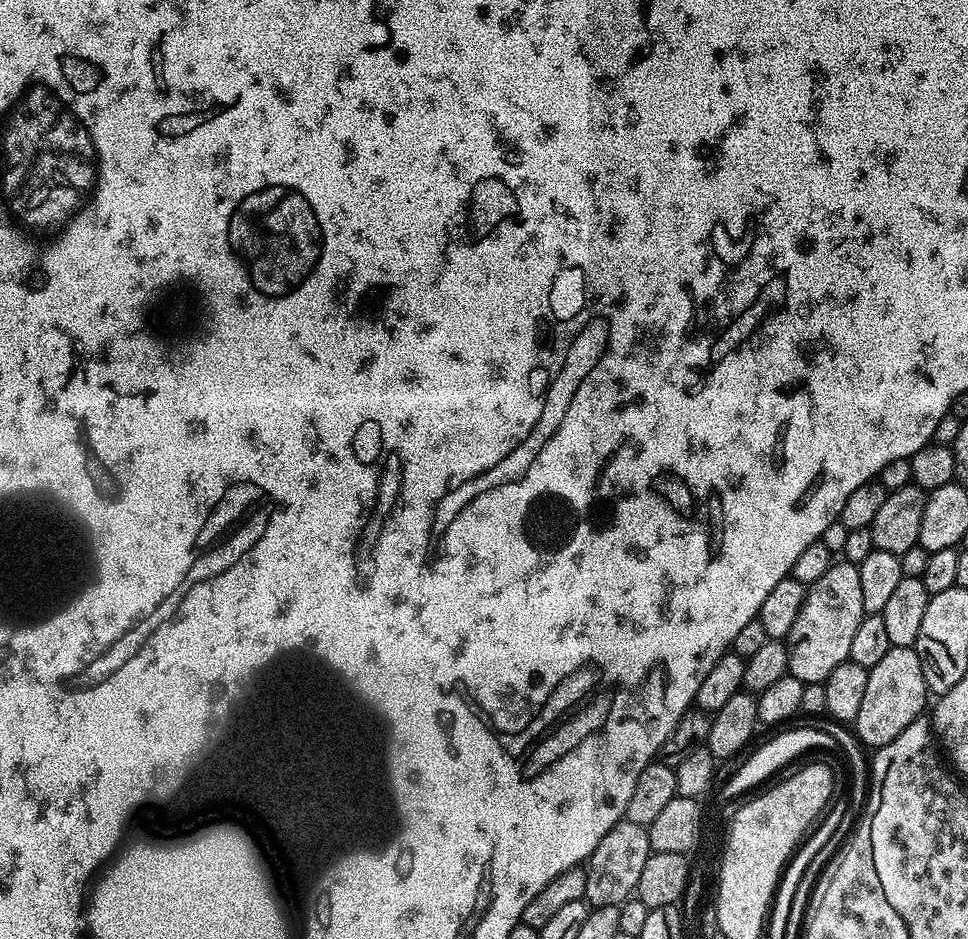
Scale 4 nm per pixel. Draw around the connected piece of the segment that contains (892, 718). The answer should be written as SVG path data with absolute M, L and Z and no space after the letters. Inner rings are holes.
M915 647L891 648L879 660L878 666L868 669L866 695L854 721L854 735L861 745L875 750L894 742L910 722L925 715L924 703L930 699L928 683L922 674L922 662Z

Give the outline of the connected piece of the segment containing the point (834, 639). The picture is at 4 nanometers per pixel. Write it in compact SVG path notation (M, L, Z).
M833 562L818 582L807 585L802 610L798 610L798 618L794 618L794 626L790 626L788 631L789 673L804 685L823 684L834 666L848 659L854 633L865 615L859 567L847 562Z

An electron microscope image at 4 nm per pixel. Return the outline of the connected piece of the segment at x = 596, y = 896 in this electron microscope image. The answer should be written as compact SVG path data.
M626 819L620 820L607 831L586 861L584 868L586 888L583 899L592 908L602 906L619 908L635 893L638 878L642 874L642 866L646 866L646 858L651 852L647 827Z

